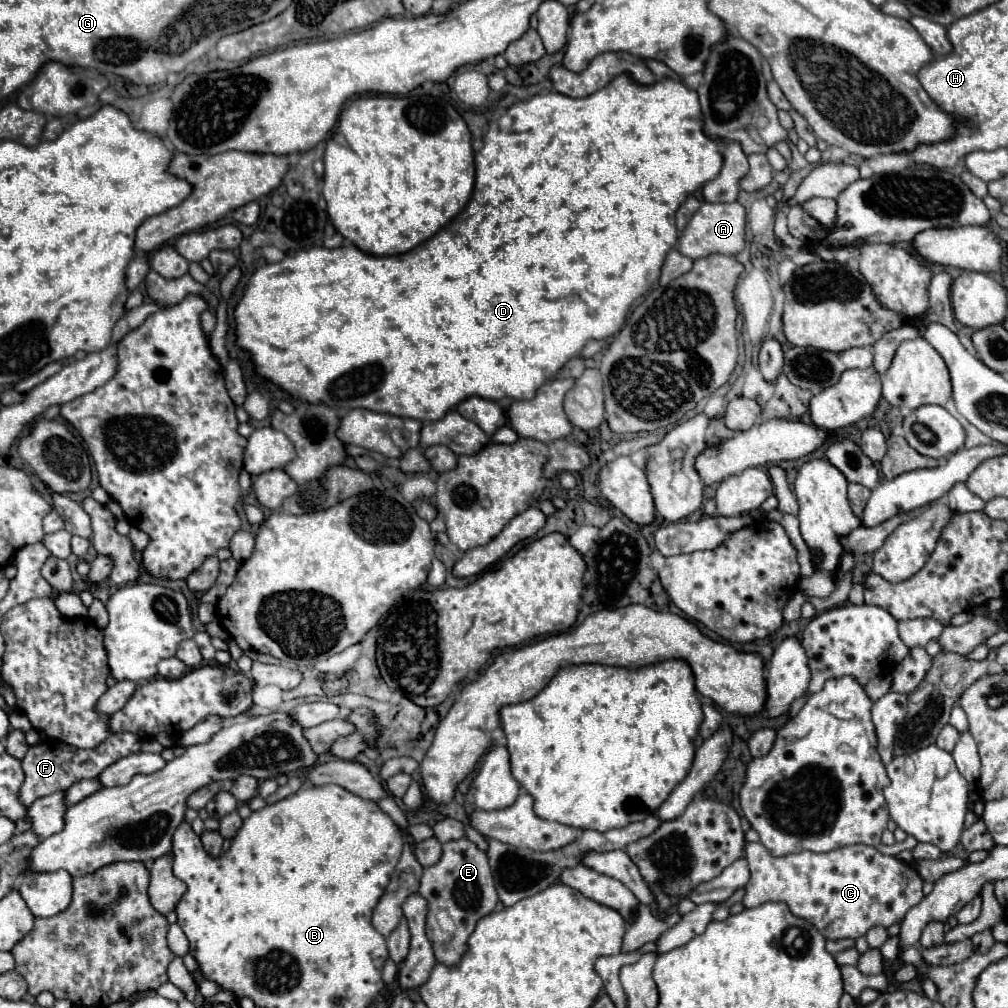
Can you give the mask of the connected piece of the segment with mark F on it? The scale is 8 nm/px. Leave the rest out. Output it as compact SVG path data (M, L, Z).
M115 733L109 735L107 741L99 743L95 749L75 749L73 745L59 743L59 741L41 741L31 745L27 755L21 759L21 767L25 773L23 785L19 789L19 801L29 807L35 799L51 795L55 791L63 791L71 787L75 781L97 777L105 767L115 763L121 757L137 753L141 749L141 737L135 733Z

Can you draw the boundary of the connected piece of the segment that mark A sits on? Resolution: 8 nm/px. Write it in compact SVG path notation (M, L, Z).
M703 203L687 223L681 239L679 253L689 259L701 259L711 253L737 255L745 247L745 209L739 203Z

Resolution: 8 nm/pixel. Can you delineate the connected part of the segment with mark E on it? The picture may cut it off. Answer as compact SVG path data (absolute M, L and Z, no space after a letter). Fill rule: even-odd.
M465 837L443 843L441 859L435 865L423 869L423 877L421 877L417 895L421 895L427 901L427 939L433 945L437 963L443 963L443 965L459 963L459 957L463 957L463 953L467 951L467 937L471 937L471 933L475 931L477 921L489 915L499 901L487 855L479 851ZM441 911L445 911L451 921L455 921L453 933L441 927L439 923Z

